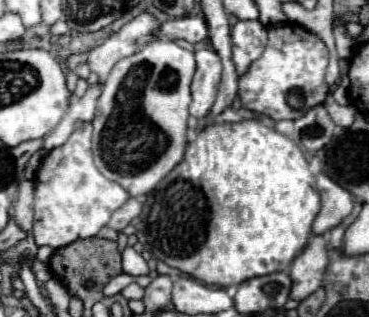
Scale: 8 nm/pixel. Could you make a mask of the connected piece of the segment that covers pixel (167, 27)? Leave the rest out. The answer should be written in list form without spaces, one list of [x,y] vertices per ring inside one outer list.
[[[203,16],[173,18],[167,22],[161,22],[161,26],[153,32],[153,36],[167,38],[167,40],[187,40],[191,44],[197,44],[207,38],[207,24]]]

